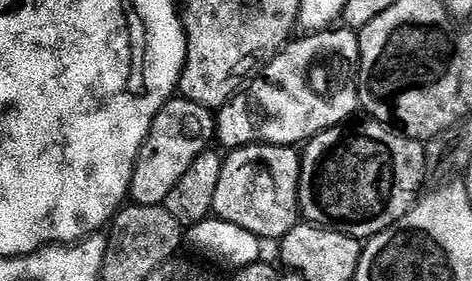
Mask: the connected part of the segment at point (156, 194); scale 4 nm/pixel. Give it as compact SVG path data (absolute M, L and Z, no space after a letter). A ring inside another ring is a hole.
M169 103L154 117L147 143L139 152L129 186L134 204L147 208L162 206L188 167L208 148L207 140L214 138L216 120L212 110L192 103L175 104Z

